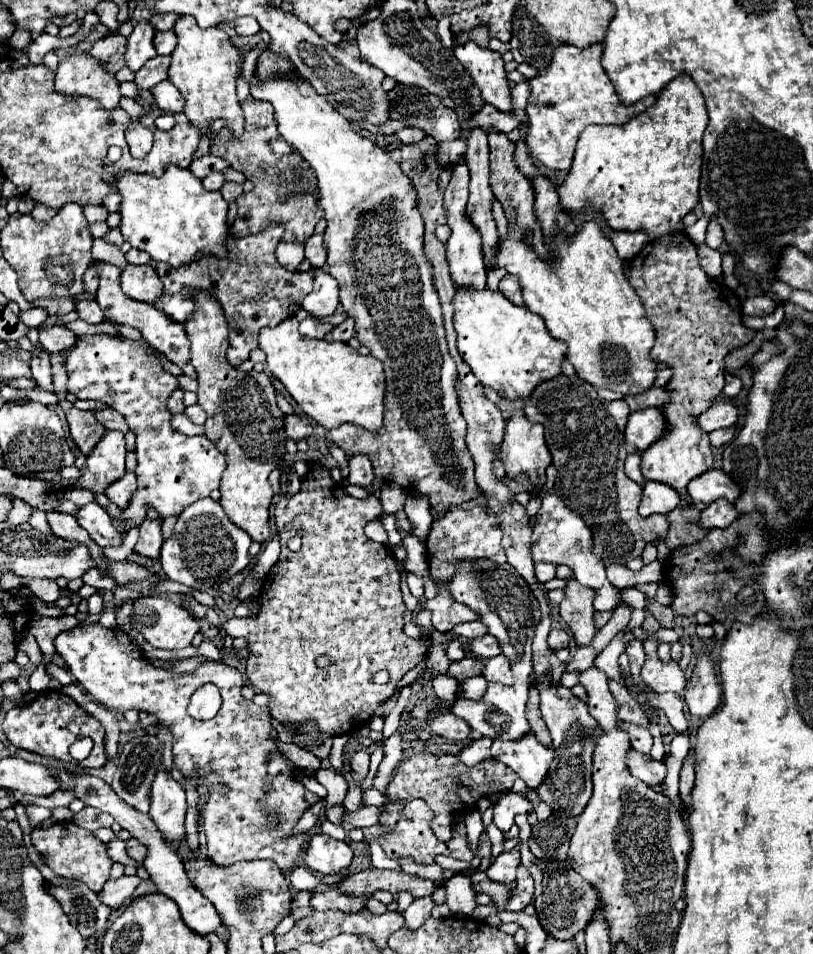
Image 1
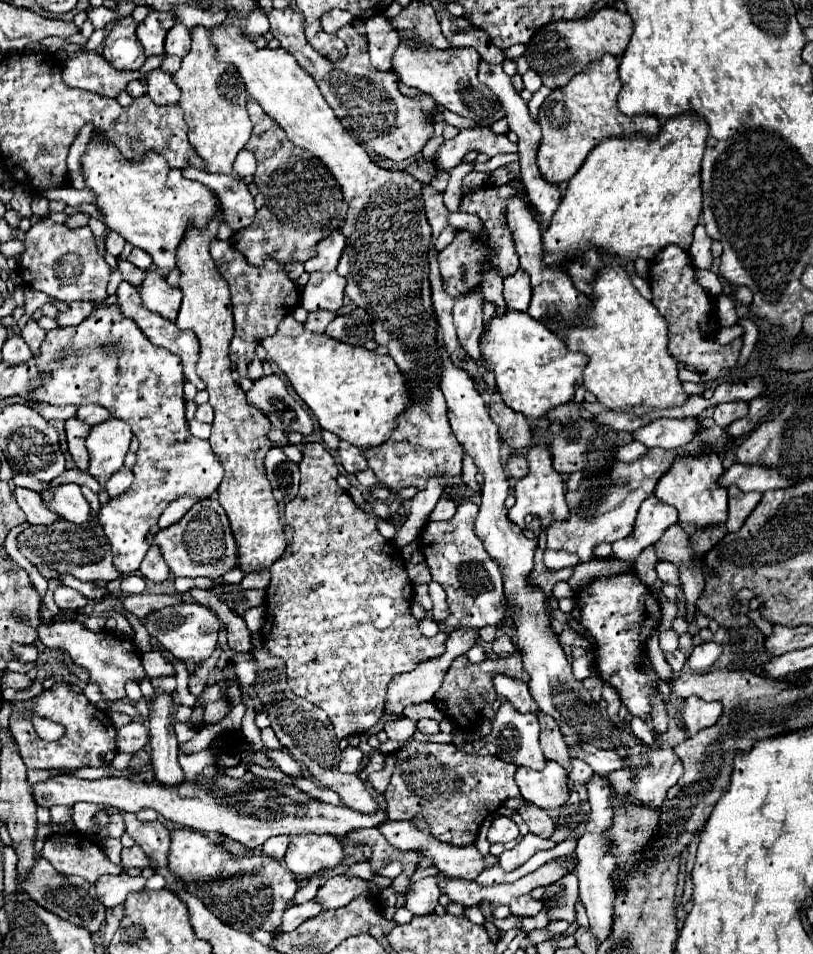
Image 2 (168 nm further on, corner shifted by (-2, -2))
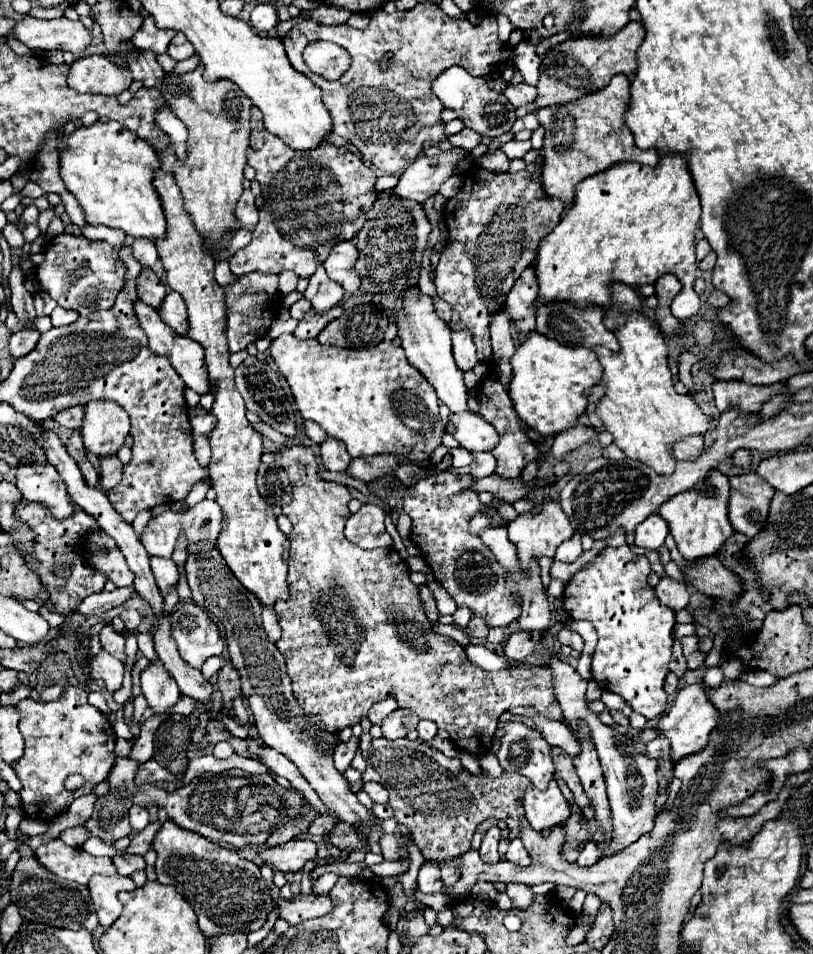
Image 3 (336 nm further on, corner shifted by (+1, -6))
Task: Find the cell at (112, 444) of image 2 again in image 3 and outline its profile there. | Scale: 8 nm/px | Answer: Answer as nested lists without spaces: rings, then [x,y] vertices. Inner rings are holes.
[[[95,401],[85,405],[83,419],[85,449],[97,457],[113,457],[129,435],[129,417],[113,401]]]

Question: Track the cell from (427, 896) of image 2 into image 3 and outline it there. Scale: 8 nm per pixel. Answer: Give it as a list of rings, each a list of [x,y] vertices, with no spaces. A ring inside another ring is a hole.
[[[425,863],[419,869],[417,891],[421,891],[421,893],[439,893],[441,889],[443,889],[443,883],[441,883],[439,867],[435,867],[433,863]]]

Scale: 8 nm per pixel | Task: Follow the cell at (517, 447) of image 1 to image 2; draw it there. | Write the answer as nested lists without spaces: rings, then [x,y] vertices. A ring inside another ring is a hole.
[[[546,445],[532,447],[528,451],[528,463],[530,463],[530,473],[526,477],[518,479],[518,483],[514,487],[516,505],[508,511],[508,519],[524,531],[528,529],[528,525],[526,525],[528,515],[540,519],[542,529],[548,529],[552,521],[566,521],[570,515],[568,515],[568,505],[564,501],[564,479],[562,479],[560,473],[554,471],[552,459],[550,459],[550,453],[548,453]]]

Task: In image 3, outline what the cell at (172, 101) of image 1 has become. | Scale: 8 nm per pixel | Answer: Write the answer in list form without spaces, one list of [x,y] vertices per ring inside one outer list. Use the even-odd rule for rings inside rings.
[[[139,51],[139,57],[135,61],[129,63],[129,69],[133,73],[135,81],[141,81],[147,89],[159,89],[163,83],[163,69],[159,67],[159,63],[155,61],[155,55],[151,55],[151,51]]]

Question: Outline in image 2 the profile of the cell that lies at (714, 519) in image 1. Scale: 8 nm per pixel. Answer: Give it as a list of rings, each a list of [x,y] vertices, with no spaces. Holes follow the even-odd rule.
[[[728,487],[726,529],[738,531],[742,527],[742,523],[746,521],[746,517],[750,515],[750,511],[754,511],[754,507],[760,503],[760,499],[762,499],[762,493],[758,493],[758,491],[744,493],[744,491],[738,491],[738,487]]]

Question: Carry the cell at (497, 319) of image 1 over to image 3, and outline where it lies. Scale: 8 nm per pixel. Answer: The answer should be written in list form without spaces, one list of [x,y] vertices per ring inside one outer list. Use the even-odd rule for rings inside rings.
[[[533,331],[531,335],[525,337],[523,343],[517,345],[517,351],[515,355],[509,359],[511,363],[511,369],[513,369],[513,375],[511,375],[511,383],[509,383],[509,397],[513,401],[513,407],[519,415],[519,419],[539,431],[541,435],[557,435],[569,427],[573,427],[577,423],[577,415],[581,415],[587,407],[587,393],[589,389],[599,383],[601,379],[601,367],[599,367],[599,361],[595,359],[595,353],[591,349],[571,349],[571,347],[565,347],[553,339],[547,339],[545,335]]]

